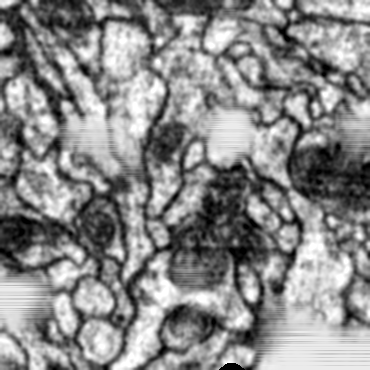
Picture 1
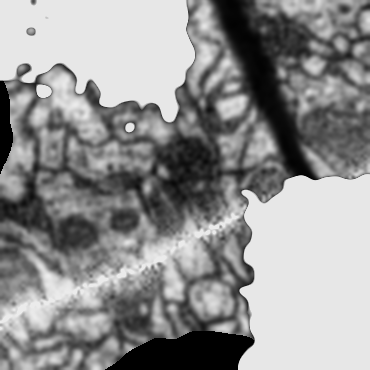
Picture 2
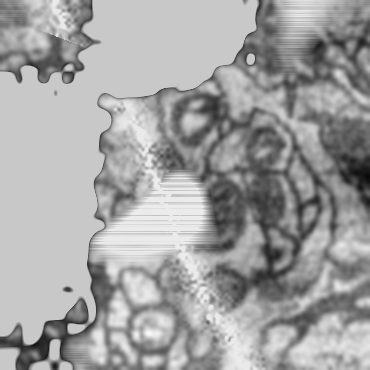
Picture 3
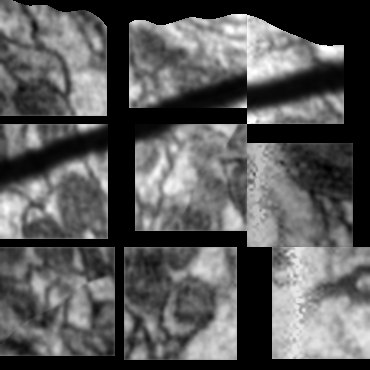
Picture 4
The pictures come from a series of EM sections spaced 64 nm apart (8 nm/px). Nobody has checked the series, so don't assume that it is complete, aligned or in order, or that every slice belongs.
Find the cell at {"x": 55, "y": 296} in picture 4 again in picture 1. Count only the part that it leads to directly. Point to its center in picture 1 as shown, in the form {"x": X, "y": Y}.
{"x": 93, "y": 299}

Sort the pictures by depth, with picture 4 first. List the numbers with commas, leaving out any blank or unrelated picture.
4, 3, 2, 1

